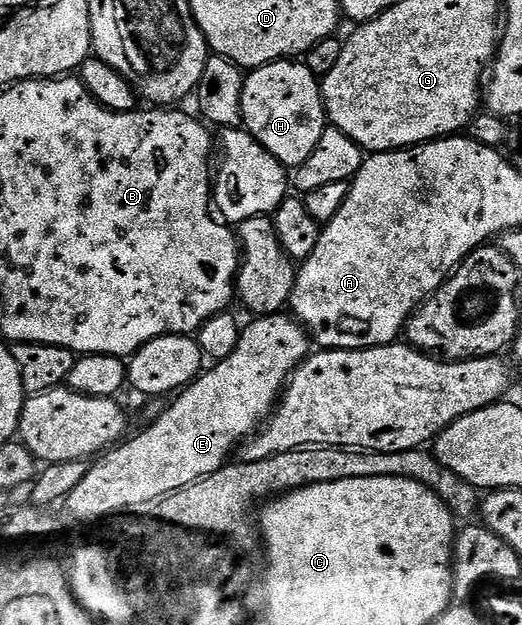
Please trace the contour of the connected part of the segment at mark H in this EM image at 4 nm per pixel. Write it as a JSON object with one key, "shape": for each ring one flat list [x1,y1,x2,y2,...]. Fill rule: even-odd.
{"shape":[[294,57,278,59,263,67,253,68,242,80,242,121,252,138,264,145,264,149,268,149,268,153,272,153,272,157,276,157,276,161,280,161,283,167,298,167,304,161,308,161,308,157,312,157,316,141,320,141,328,126,319,76,314,75,304,61]]}

